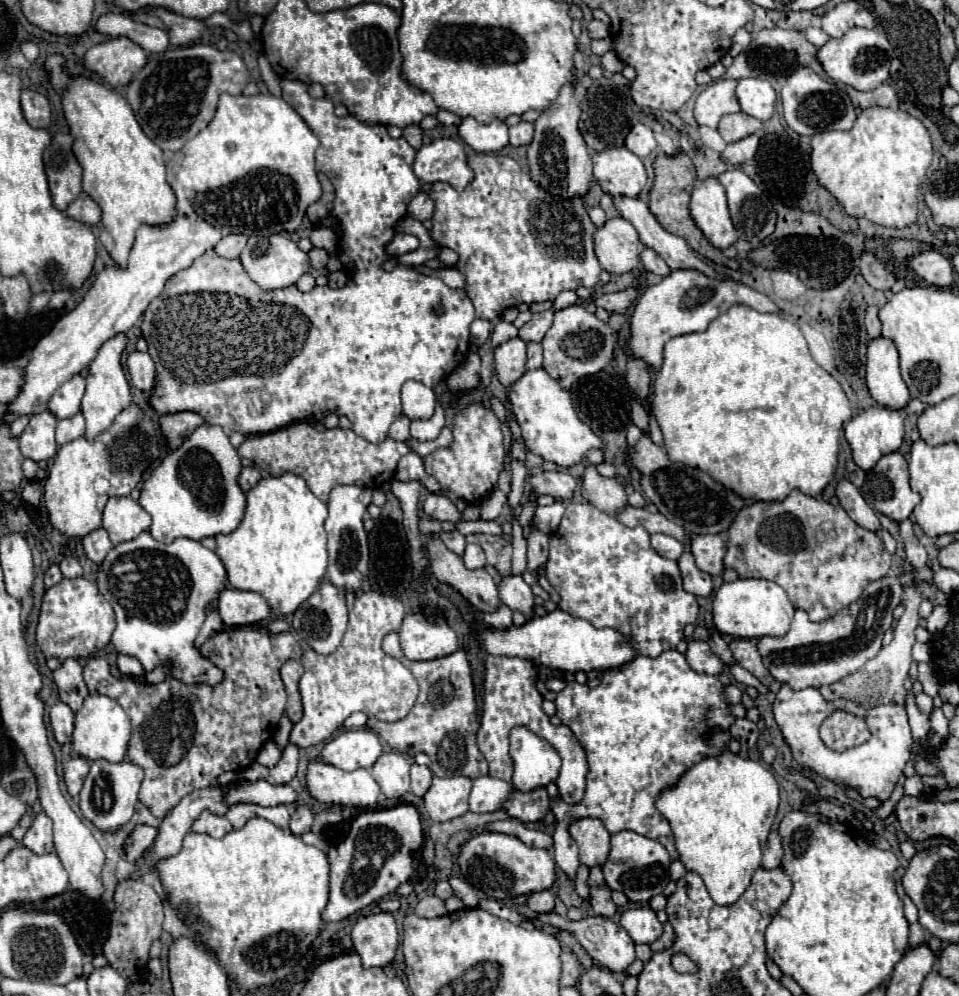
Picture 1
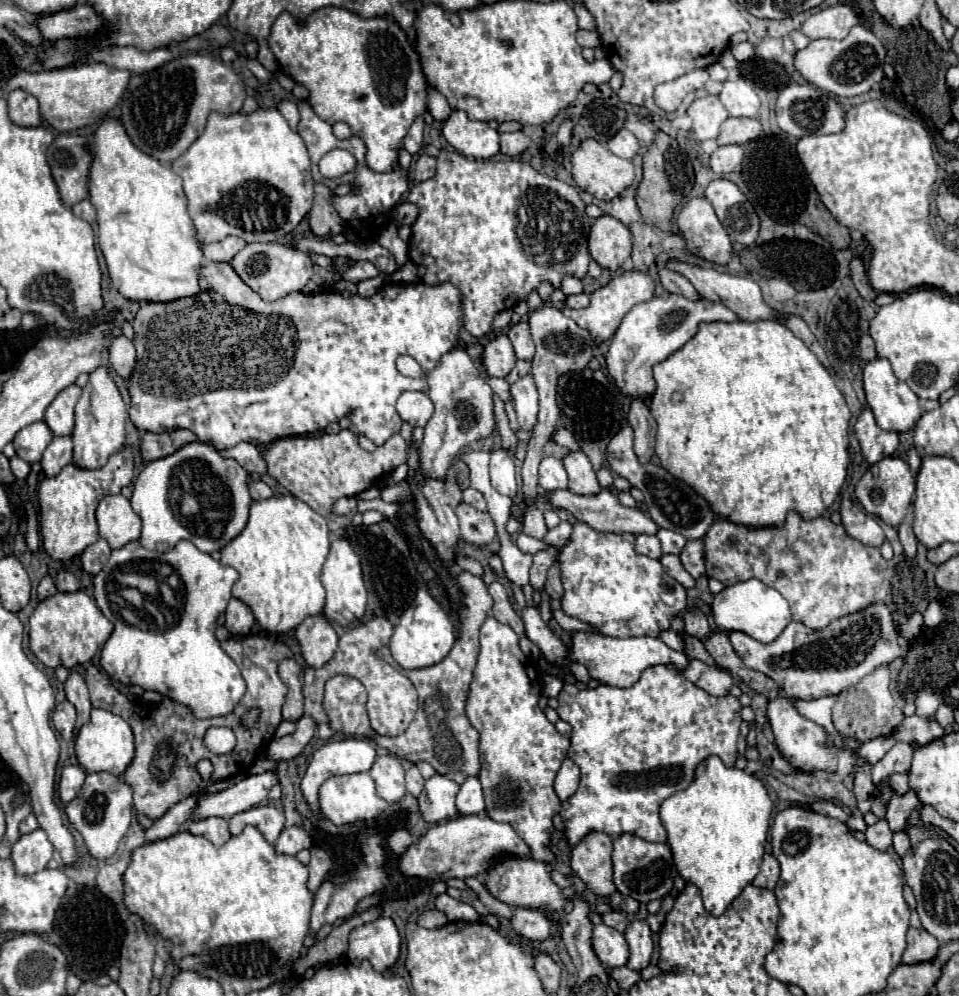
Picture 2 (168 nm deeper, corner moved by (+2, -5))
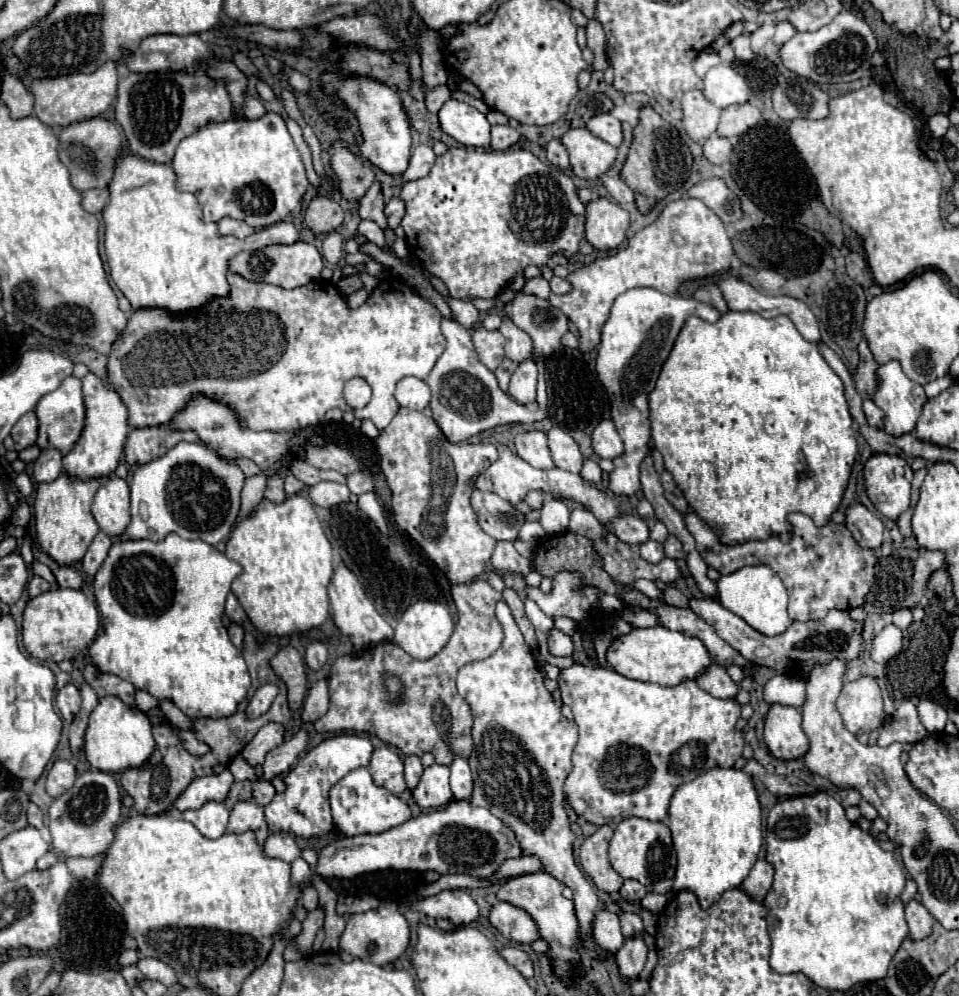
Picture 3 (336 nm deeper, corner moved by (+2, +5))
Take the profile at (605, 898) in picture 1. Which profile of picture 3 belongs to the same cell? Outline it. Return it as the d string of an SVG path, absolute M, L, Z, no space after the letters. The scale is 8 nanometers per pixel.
M623 912L621 916L621 932L625 938L633 938L637 934L643 934L643 922L637 914L629 914L629 912Z

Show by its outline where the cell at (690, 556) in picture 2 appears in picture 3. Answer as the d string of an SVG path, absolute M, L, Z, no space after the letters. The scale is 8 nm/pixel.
M669 536L669 538L663 542L663 548L665 548L665 556L669 556L669 558L675 558L675 560L685 558L683 546L681 546L681 542L679 542L675 536Z

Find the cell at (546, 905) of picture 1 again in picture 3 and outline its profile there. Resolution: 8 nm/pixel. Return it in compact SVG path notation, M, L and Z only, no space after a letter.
M499 902L497 906L491 908L489 922L511 942L531 944L539 940L537 924L533 922L533 918L525 910L511 906L507 902Z

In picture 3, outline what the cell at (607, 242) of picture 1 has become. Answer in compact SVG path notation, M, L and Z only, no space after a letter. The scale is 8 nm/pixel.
M595 198L585 206L585 238L597 250L615 250L629 228L629 212L609 198Z

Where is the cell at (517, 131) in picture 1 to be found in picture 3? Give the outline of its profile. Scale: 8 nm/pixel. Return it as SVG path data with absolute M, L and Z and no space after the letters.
M491 126L491 150L507 150L513 146L521 134L511 126Z

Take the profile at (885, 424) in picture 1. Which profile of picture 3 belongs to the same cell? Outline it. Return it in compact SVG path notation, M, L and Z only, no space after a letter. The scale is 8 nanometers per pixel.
M873 400L863 402L863 412L865 412L865 418L867 418L869 426L883 428L883 410L879 406L875 406Z

